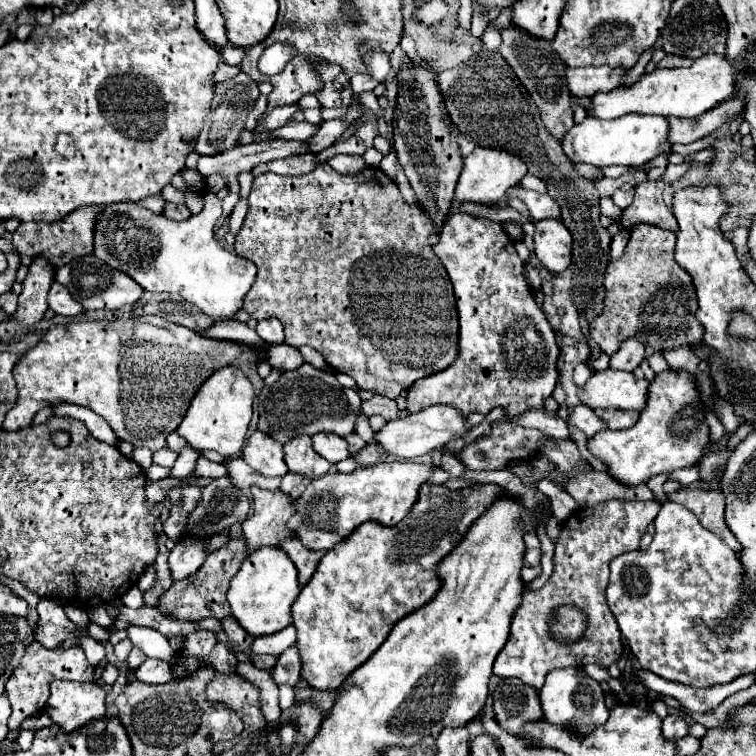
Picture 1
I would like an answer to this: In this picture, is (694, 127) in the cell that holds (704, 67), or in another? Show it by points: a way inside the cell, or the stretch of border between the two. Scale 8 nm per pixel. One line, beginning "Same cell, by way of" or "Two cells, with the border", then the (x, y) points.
Two cells, with the border (667, 119), (670, 117), (689, 119), (700, 116), (707, 110), (722, 104), (732, 97)

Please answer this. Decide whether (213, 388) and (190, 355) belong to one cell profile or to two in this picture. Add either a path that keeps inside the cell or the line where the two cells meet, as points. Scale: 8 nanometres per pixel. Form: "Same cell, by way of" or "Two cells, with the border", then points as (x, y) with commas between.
Two cells, with the border (176, 431), (179, 424), (183, 421), (184, 415), (187, 413), (195, 394), (211, 377), (211, 374), (221, 368), (233, 365)

